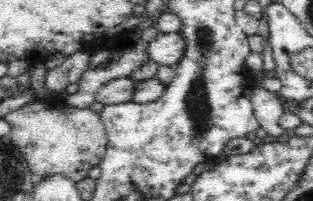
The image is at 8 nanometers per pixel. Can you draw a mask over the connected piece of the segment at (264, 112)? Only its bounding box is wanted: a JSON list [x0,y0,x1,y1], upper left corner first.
[249,85,287,136]

